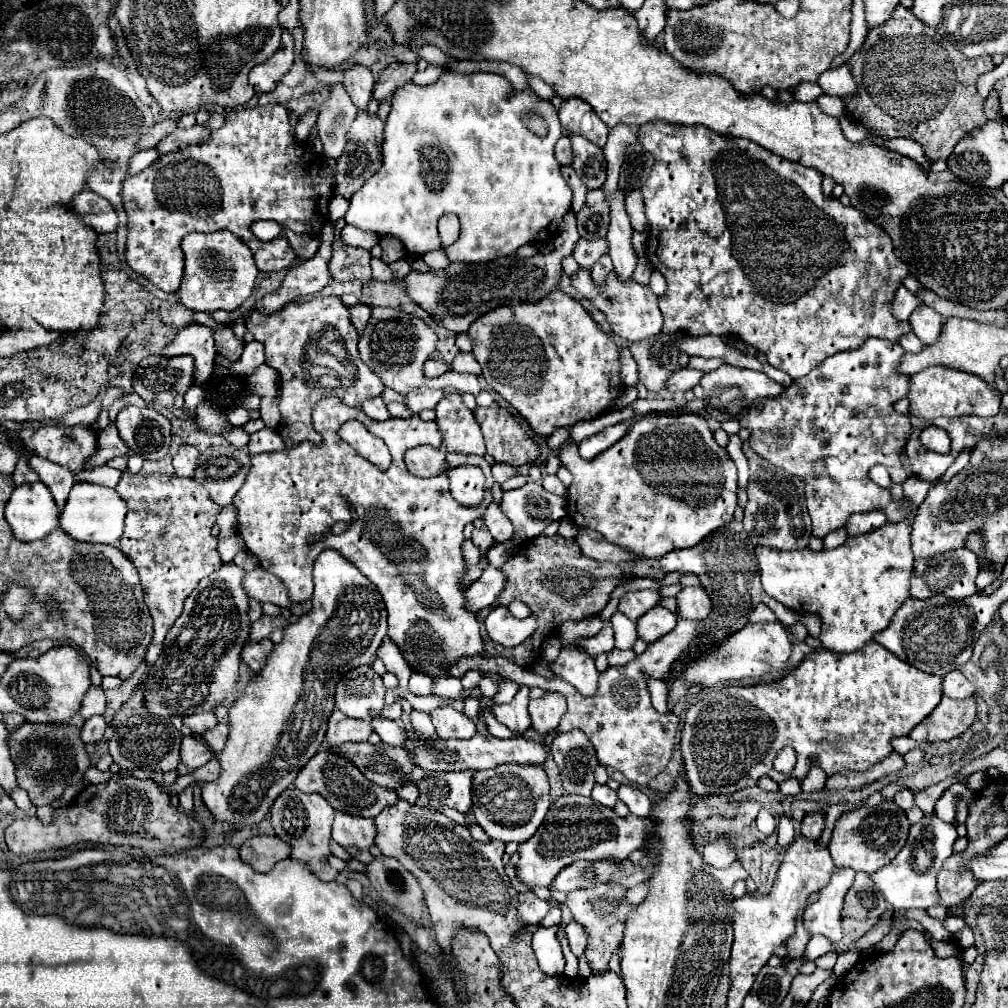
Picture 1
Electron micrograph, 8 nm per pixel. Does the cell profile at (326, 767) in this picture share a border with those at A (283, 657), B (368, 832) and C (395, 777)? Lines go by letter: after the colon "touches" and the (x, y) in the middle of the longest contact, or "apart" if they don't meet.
A: touches (306, 763)
B: touches (353, 814)
C: touches (359, 770)

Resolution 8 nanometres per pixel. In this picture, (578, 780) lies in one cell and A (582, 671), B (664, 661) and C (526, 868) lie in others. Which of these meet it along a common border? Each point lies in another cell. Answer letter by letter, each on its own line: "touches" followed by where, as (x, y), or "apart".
A: apart
B: touches (587, 737)
C: touches (577, 794)

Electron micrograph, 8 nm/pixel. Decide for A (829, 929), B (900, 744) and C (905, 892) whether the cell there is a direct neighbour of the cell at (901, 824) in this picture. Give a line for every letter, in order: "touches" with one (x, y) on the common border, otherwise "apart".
A: touches (846, 867)
B: apart
C: touches (897, 854)

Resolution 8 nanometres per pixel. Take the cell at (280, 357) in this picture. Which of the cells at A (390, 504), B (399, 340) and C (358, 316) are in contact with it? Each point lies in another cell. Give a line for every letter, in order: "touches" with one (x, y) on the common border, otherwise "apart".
A: touches (312, 421)
B: touches (367, 364)
C: touches (351, 322)

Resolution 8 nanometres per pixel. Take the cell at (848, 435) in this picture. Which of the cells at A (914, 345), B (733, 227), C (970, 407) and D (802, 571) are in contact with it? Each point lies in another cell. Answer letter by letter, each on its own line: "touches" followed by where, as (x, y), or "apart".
A: touches (900, 346)
B: touches (845, 350)
C: touches (908, 387)
D: touches (899, 521)

